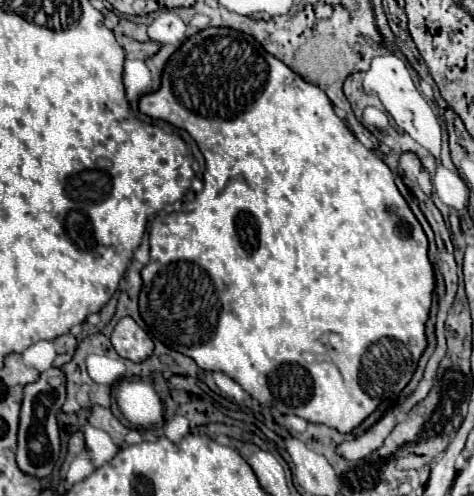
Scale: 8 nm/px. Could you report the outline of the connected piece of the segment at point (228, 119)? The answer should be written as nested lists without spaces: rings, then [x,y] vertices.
[[[210,27],[210,29],[204,29],[204,31],[200,31],[200,33],[196,33],[196,35],[192,35],[172,57],[170,57],[170,61],[168,61],[168,65],[166,65],[166,69],[164,69],[164,75],[162,75],[162,85],[160,85],[160,89],[156,91],[156,93],[150,93],[150,95],[144,95],[142,99],[140,99],[140,111],[142,113],[146,113],[148,117],[152,117],[152,119],[162,119],[162,121],[168,121],[168,123],[172,123],[172,125],[176,125],[176,127],[184,127],[188,133],[190,133],[190,137],[198,143],[198,147],[200,147],[200,151],[202,151],[202,155],[204,155],[204,159],[206,159],[206,171],[204,171],[204,191],[202,193],[198,193],[196,197],[194,197],[194,201],[186,201],[183,202],[182,211],[179,213],[172,213],[170,215],[170,219],[166,221],[166,223],[154,223],[152,225],[152,229],[150,229],[150,263],[142,269],[142,281],[144,281],[144,285],[142,285],[142,291],[140,291],[140,315],[142,315],[142,319],[144,319],[144,323],[146,323],[146,329],[148,329],[148,333],[152,335],[154,333],[154,337],[158,339],[158,341],[162,341],[168,349],[174,349],[174,351],[178,351],[178,353],[182,353],[182,355],[186,355],[186,357],[192,357],[196,363],[198,363],[198,367],[202,367],[202,369],[206,369],[206,371],[222,371],[222,373],[226,373],[228,377],[232,377],[246,393],[250,393],[254,399],[258,399],[260,403],[272,403],[280,413],[284,413],[284,415],[298,415],[298,417],[302,417],[302,419],[306,419],[308,423],[322,423],[322,425],[328,425],[328,427],[332,427],[332,429],[338,429],[340,433],[350,433],[350,431],[354,431],[386,397],[390,397],[390,395],[398,395],[406,385],[408,385],[408,381],[412,379],[412,375],[414,375],[414,371],[416,371],[416,365],[418,365],[418,359],[420,359],[420,355],[424,353],[424,349],[426,349],[426,345],[428,345],[428,341],[426,341],[426,321],[428,321],[428,313],[430,313],[430,307],[432,307],[432,295],[434,295],[434,285],[436,285],[436,279],[434,279],[434,269],[432,269],[432,263],[428,261],[428,239],[426,239],[426,233],[424,233],[424,229],[420,227],[420,223],[418,223],[418,219],[414,217],[414,213],[412,213],[412,209],[408,207],[408,203],[406,203],[406,199],[400,195],[400,191],[398,191],[398,187],[396,187],[396,183],[394,183],[394,175],[392,175],[392,171],[388,169],[388,165],[380,159],[380,157],[376,157],[374,155],[374,151],[370,151],[370,149],[366,149],[354,135],[352,135],[352,131],[346,127],[346,123],[334,113],[334,107],[332,107],[332,103],[330,103],[330,99],[328,99],[328,95],[320,89],[320,87],[316,87],[316,85],[312,85],[312,83],[308,83],[308,81],[304,81],[300,75],[296,75],[288,65],[284,65],[280,59],[276,59],[274,55],[270,55],[270,53],[266,53],[264,49],[262,49],[262,45],[254,39],[254,37],[250,37],[250,35],[246,35],[246,33],[240,33],[240,31],[234,31],[234,29],[222,29],[222,27]]]

